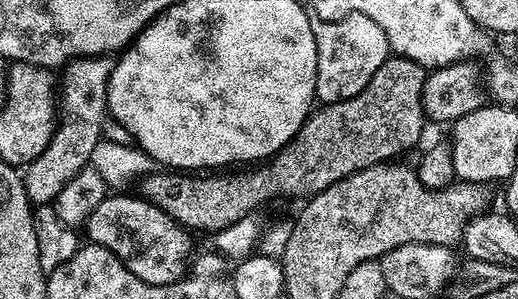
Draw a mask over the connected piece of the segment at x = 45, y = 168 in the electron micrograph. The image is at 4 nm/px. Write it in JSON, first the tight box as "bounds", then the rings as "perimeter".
{"bounds":[24,56,114,204],"perimeter":[[[86,56],[64,65],[65,77],[60,77],[59,84],[63,89],[63,108],[65,104],[69,121],[65,128],[58,127],[54,131],[47,150],[43,150],[39,158],[24,165],[25,193],[30,204],[52,204],[59,190],[63,190],[79,170],[90,167],[95,146],[103,139],[101,124],[107,119],[107,90],[113,66],[114,61],[109,56]]]}

